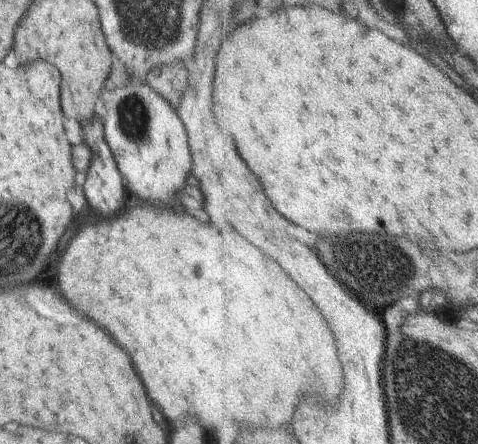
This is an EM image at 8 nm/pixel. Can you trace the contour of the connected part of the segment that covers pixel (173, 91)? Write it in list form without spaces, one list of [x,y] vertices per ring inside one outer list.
[[[153,66],[145,74],[144,79],[151,86],[151,90],[155,90],[159,96],[163,96],[176,112],[180,103],[177,100],[180,96],[180,86],[187,78],[187,74],[183,70],[182,68],[170,69],[163,66]]]

